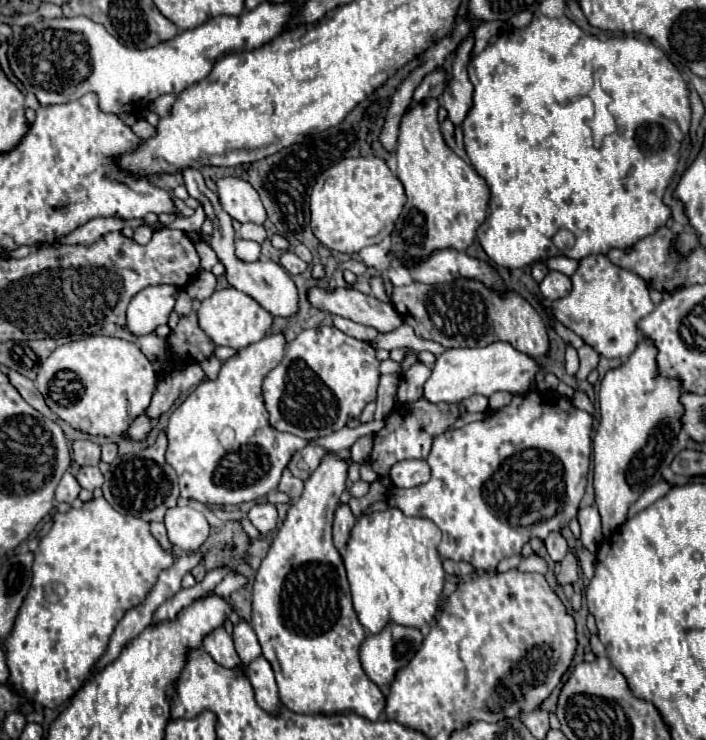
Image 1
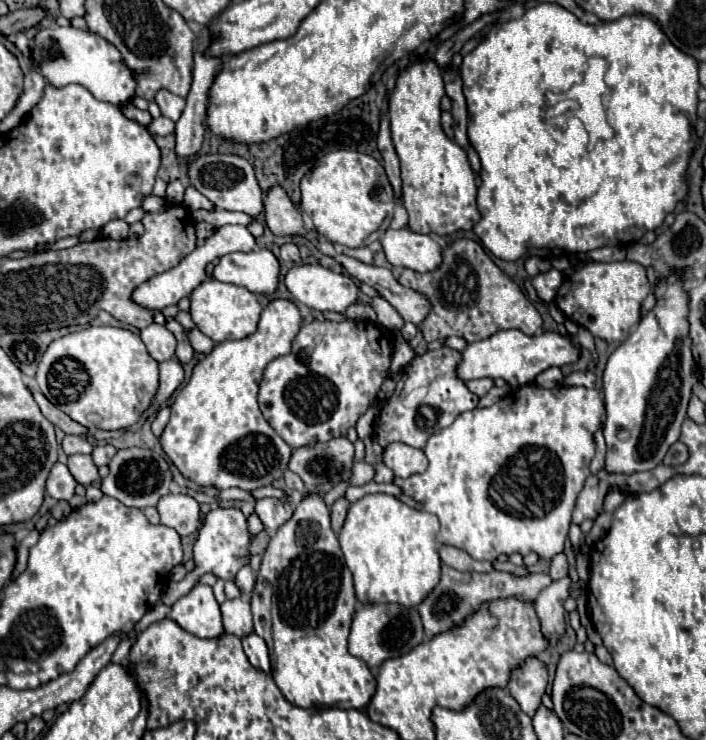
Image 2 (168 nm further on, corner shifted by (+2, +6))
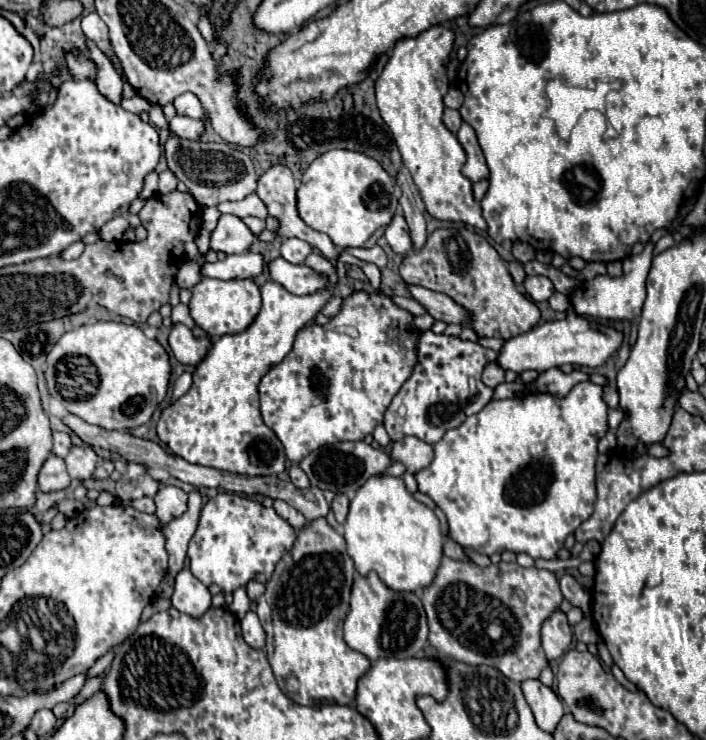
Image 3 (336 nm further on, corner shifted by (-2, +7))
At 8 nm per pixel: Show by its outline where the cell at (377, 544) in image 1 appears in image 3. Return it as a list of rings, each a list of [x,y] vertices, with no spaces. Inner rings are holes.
[[[372,475],[356,491],[344,523],[344,539],[356,571],[360,575],[376,571],[380,581],[394,591],[420,591],[428,587],[440,565],[444,545],[434,511],[416,501],[400,477],[390,475]]]

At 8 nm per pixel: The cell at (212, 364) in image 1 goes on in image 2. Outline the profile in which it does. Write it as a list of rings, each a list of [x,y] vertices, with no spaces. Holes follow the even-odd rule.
[[[192,330],[190,332],[190,344],[192,344],[192,348],[198,352],[198,354],[208,354],[208,352],[212,352],[212,348],[216,346],[208,336],[204,336],[200,330]]]

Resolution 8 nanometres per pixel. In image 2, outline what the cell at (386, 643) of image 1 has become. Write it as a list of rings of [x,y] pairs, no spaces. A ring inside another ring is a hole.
[[[360,604],[352,620],[348,650],[356,658],[362,658],[370,670],[376,670],[384,660],[410,652],[422,640],[424,628],[416,608],[402,608],[396,604]]]

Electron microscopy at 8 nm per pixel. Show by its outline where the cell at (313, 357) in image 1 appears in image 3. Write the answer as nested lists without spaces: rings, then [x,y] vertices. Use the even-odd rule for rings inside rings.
[[[354,291],[342,299],[342,309],[326,325],[306,325],[298,331],[292,351],[260,381],[260,409],[264,423],[284,445],[288,461],[298,463],[304,455],[340,441],[362,441],[382,423],[384,411],[400,391],[412,367],[418,363],[416,343],[420,331],[412,325],[414,315],[398,307],[390,295]]]

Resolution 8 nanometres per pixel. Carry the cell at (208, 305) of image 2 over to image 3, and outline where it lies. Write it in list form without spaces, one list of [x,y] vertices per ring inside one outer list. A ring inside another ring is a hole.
[[[202,277],[200,283],[192,287],[192,299],[188,303],[190,315],[198,327],[202,327],[210,337],[220,337],[226,333],[240,333],[244,331],[262,307],[260,289],[252,279],[210,279]]]

